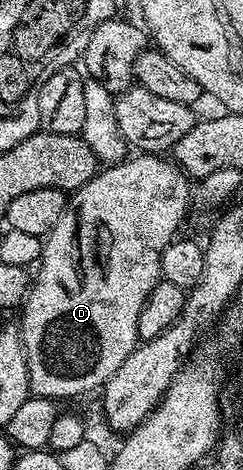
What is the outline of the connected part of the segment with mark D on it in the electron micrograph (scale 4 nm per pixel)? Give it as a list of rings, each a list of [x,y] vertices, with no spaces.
[[[136,154],[121,160],[118,164],[101,167],[96,176],[90,178],[90,182],[86,182],[71,193],[68,208],[62,214],[62,218],[58,218],[56,225],[48,231],[47,236],[43,237],[38,267],[35,269],[37,272],[34,272],[34,279],[31,281],[22,311],[19,313],[21,316],[18,331],[20,340],[24,343],[28,386],[35,395],[42,396],[45,400],[61,402],[60,400],[66,399],[67,396],[80,396],[83,392],[94,391],[95,388],[96,391],[103,389],[104,383],[116,373],[118,366],[122,366],[122,362],[130,358],[137,344],[141,343],[138,334],[138,318],[142,314],[142,306],[146,306],[154,286],[162,279],[160,274],[162,250],[166,250],[166,246],[177,239],[179,232],[176,231],[179,230],[180,222],[188,212],[188,203],[191,200],[194,200],[194,188],[189,177],[184,175],[179,164],[160,154]]]

